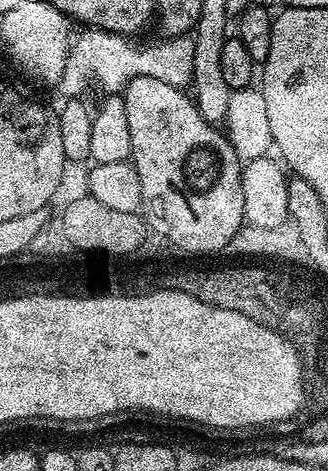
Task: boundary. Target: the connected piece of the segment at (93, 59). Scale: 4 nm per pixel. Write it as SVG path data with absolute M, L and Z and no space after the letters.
M93 27L81 30L75 43L69 46L65 61L65 69L58 82L63 98L79 98L84 95L86 87L91 83L92 76L104 77L109 71L122 71L126 65L124 59L142 58L141 72L178 88L185 88L193 82L194 77L194 42L185 38L167 38L162 43L150 45L140 51L130 47L123 34L108 32L106 29Z

